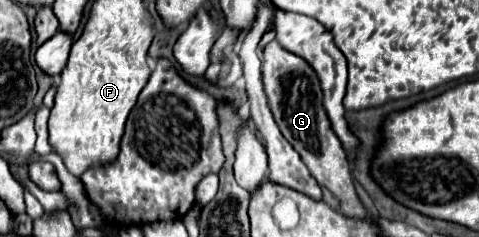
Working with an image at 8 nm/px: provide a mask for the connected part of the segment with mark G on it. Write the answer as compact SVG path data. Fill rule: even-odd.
M277 40L265 46L263 58L265 58L263 88L267 94L267 104L273 112L273 118L281 134L299 152L301 160L305 162L309 172L315 176L315 180L319 184L325 184L339 198L343 214L347 214L349 218L369 216L355 194L347 152L343 150L339 138L331 130L331 122L323 110L323 104L321 104L323 92L321 92L321 86L319 86L319 80L313 68L303 58L297 58L295 54L281 48Z

